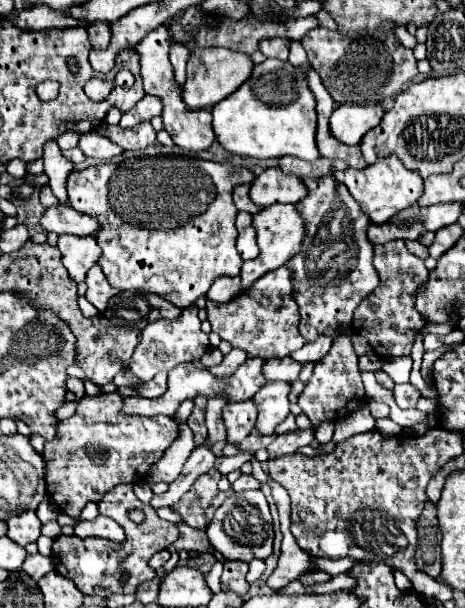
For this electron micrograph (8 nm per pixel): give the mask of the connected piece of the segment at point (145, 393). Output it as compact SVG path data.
M156 373L156 377L148 383L144 383L138 391L140 391L142 397L148 397L148 399L162 397L164 391L166 391L166 373Z

